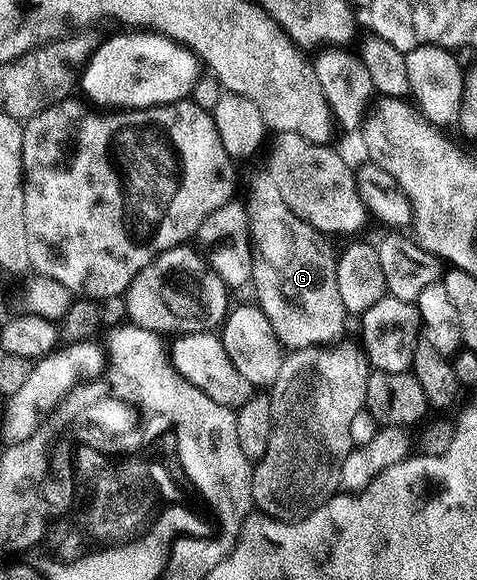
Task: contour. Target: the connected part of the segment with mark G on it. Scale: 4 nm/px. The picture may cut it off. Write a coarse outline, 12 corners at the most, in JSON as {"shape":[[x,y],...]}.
{"shape":[[288,213],[249,217],[256,306],[289,351],[336,344],[335,247]]}

